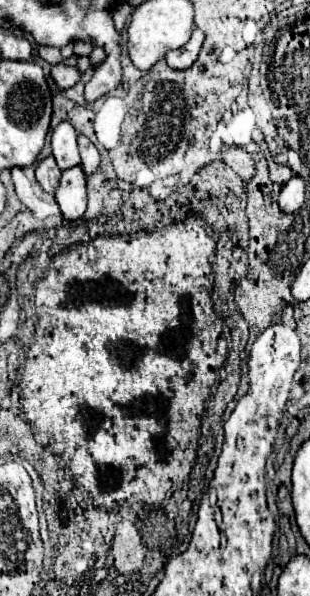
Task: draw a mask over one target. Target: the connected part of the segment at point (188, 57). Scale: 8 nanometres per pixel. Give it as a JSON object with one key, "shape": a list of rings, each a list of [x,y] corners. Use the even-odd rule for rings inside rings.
{"shape":[[[193,29],[193,35],[189,39],[189,43],[185,43],[181,49],[175,49],[175,51],[169,51],[165,55],[165,61],[171,69],[175,71],[183,71],[183,69],[189,69],[195,61],[197,61],[197,55],[201,53],[201,43],[205,39],[205,33],[201,29]]]}

